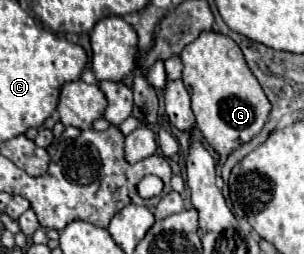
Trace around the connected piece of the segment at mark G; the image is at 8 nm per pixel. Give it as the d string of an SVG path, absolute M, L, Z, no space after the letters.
M212 31L202 33L182 51L180 59L184 67L182 83L192 97L192 111L198 129L218 155L228 157L262 131L270 113L270 103L256 77L248 71L240 47L226 35Z

